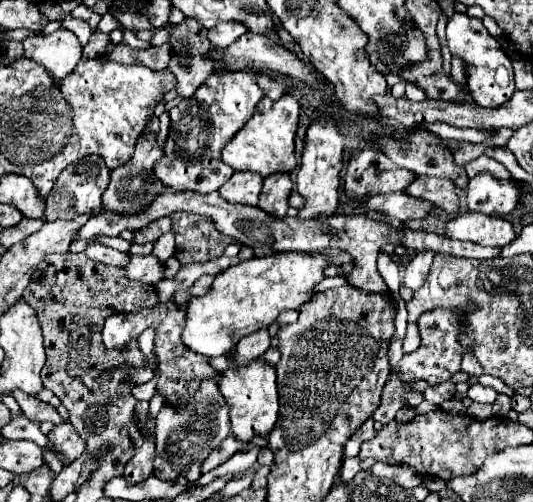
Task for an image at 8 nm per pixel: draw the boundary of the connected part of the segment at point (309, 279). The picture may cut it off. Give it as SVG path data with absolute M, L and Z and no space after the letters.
M274 253L266 257L244 259L222 271L212 291L196 297L188 305L186 329L182 341L196 353L218 357L228 353L244 335L268 329L286 309L298 309L316 295L316 285L324 281L324 269L330 265L326 253Z

